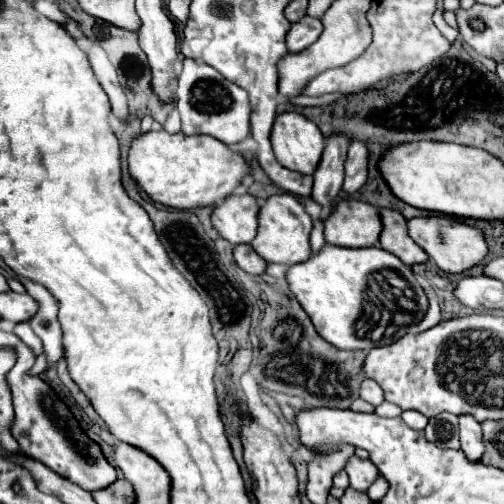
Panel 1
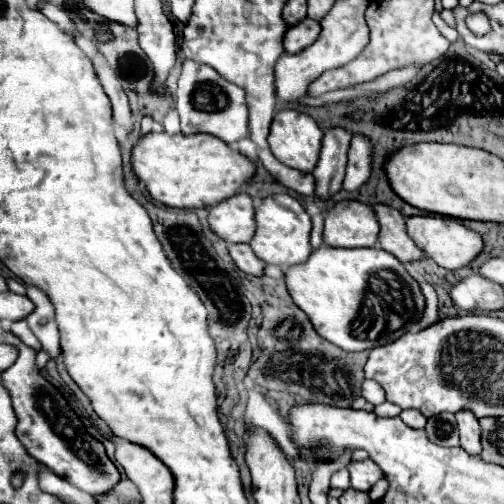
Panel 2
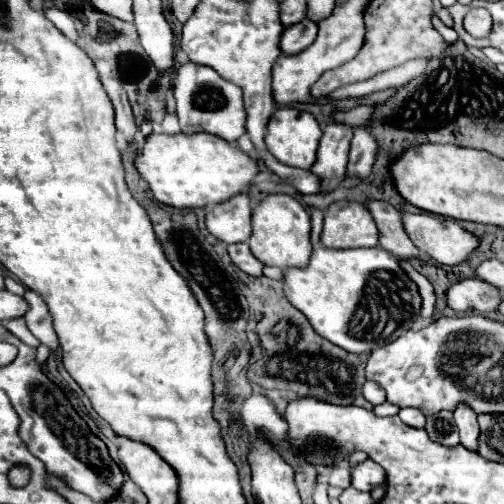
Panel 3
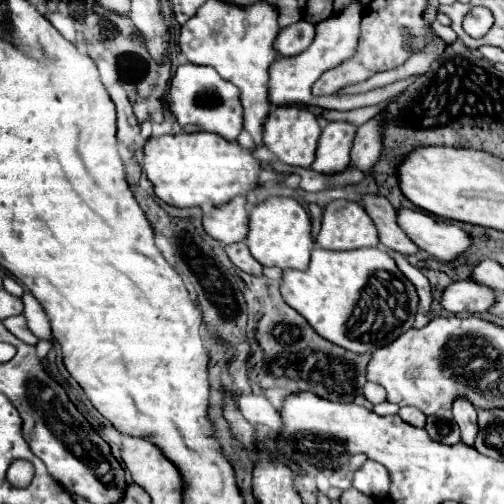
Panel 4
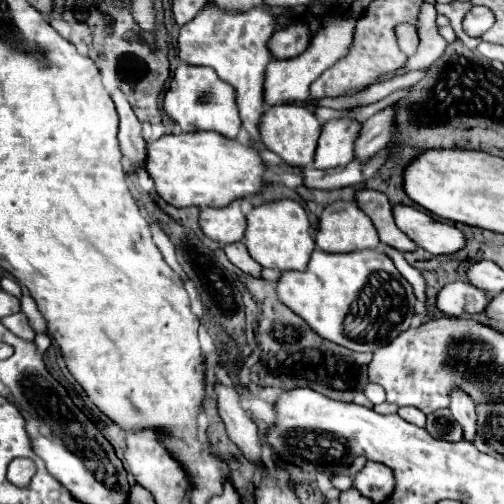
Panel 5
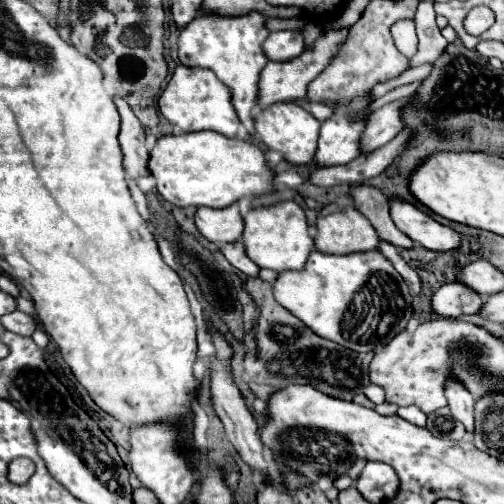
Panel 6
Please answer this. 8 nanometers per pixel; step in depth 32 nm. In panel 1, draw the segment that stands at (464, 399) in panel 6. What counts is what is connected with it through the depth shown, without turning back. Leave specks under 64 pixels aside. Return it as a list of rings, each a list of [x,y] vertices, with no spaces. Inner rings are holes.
[[[458,416],[460,418],[460,444],[462,452],[472,462],[480,462],[484,454],[484,442],[482,442],[482,426],[472,420],[472,416]]]

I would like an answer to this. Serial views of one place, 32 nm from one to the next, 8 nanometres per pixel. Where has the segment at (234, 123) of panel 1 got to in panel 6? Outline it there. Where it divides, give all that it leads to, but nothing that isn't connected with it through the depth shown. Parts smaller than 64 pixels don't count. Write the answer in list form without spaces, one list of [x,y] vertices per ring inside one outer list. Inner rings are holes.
[[[178,64],[174,76],[170,78],[166,90],[158,100],[160,112],[168,122],[182,128],[182,132],[198,132],[198,130],[214,130],[228,138],[234,138],[240,126],[236,110],[232,108],[230,88],[226,88],[212,70],[200,68],[186,68]]]

